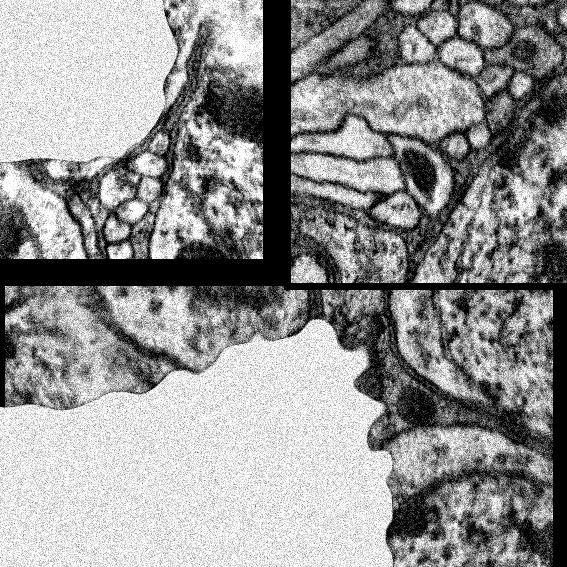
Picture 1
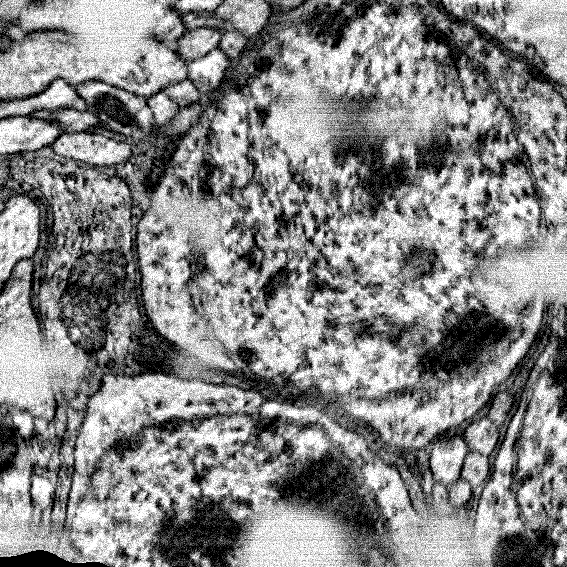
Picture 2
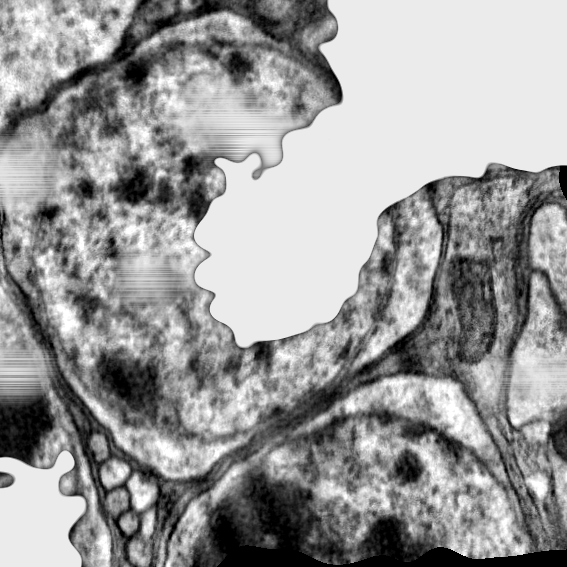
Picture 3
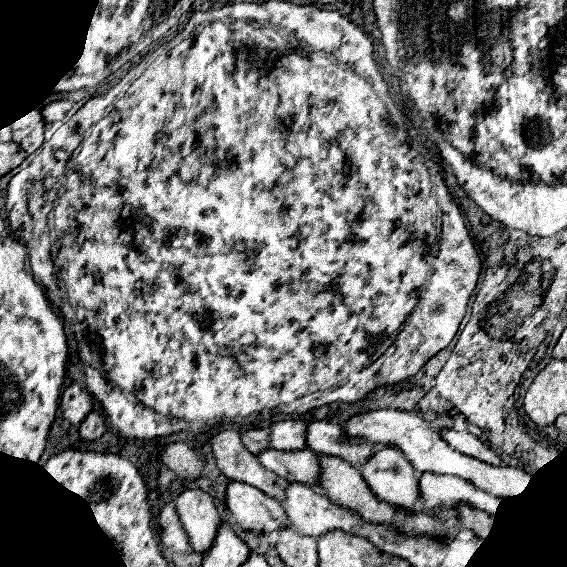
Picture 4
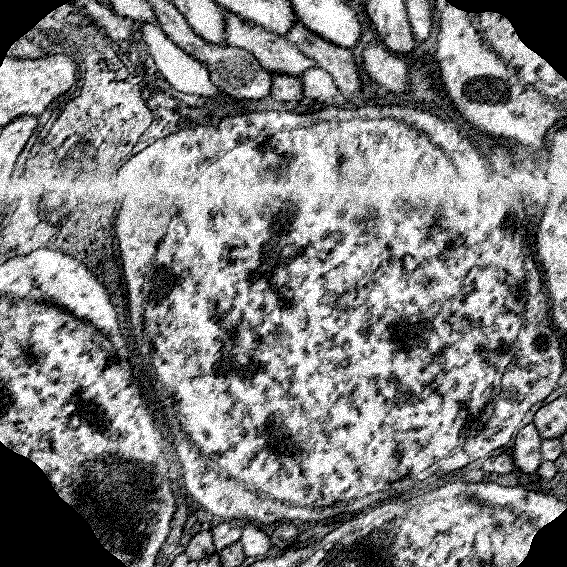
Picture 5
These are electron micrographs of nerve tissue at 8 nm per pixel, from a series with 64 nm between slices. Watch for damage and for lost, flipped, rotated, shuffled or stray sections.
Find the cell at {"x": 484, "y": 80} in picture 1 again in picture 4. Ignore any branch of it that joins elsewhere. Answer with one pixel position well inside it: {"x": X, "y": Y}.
{"x": 301, "y": 465}

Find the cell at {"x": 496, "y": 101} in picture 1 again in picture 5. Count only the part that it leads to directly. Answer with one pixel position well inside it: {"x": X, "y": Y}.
{"x": 285, "y": 89}

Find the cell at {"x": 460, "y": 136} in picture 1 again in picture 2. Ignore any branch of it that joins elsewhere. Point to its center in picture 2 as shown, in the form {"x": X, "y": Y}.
{"x": 163, "y": 107}

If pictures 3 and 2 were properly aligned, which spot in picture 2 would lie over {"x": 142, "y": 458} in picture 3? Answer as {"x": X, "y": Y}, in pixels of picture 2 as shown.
{"x": 454, "y": 420}

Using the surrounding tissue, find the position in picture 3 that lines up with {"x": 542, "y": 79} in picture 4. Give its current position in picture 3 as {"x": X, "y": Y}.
{"x": 389, "y": 520}

